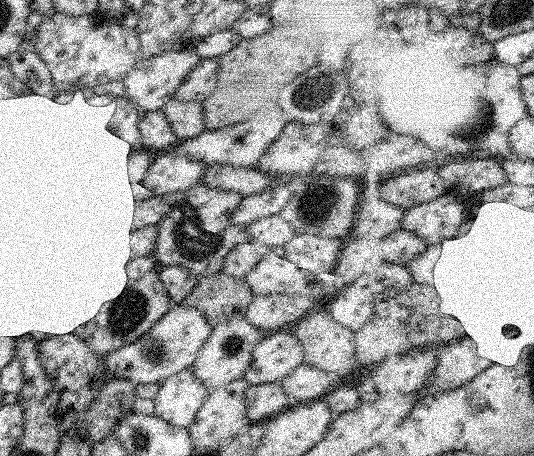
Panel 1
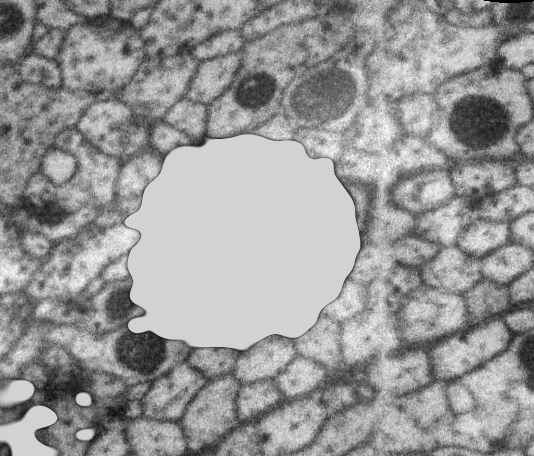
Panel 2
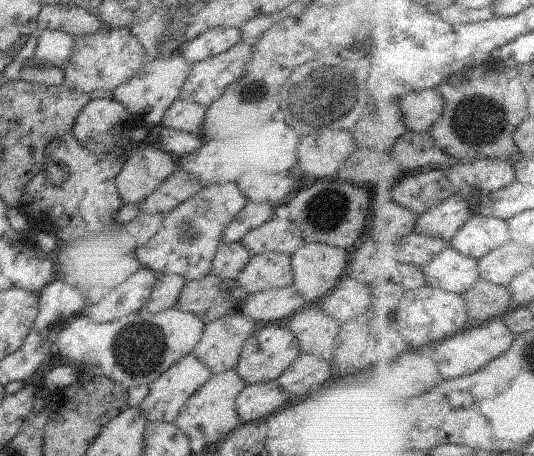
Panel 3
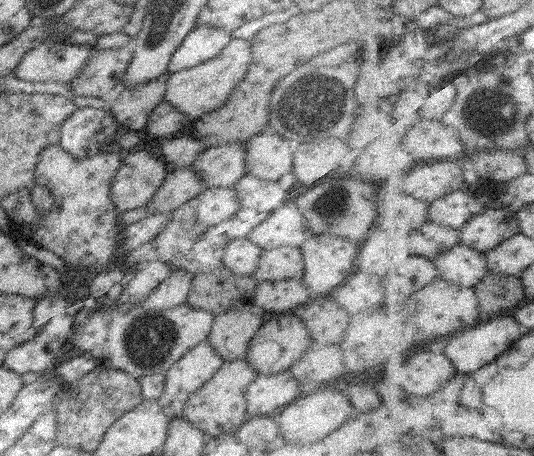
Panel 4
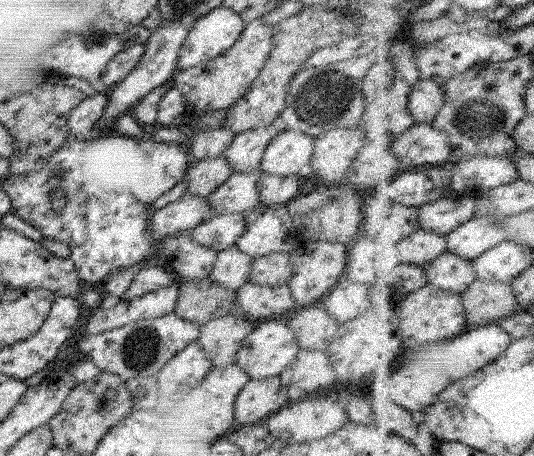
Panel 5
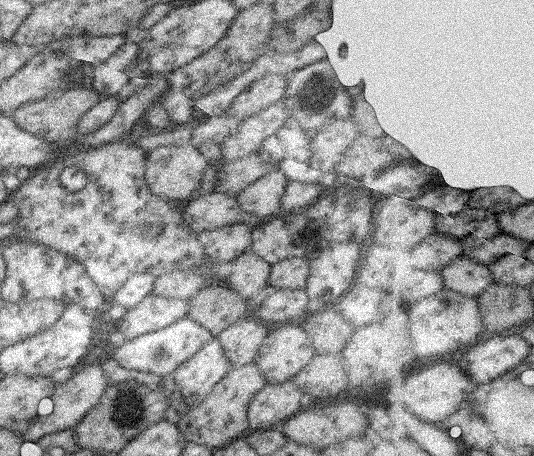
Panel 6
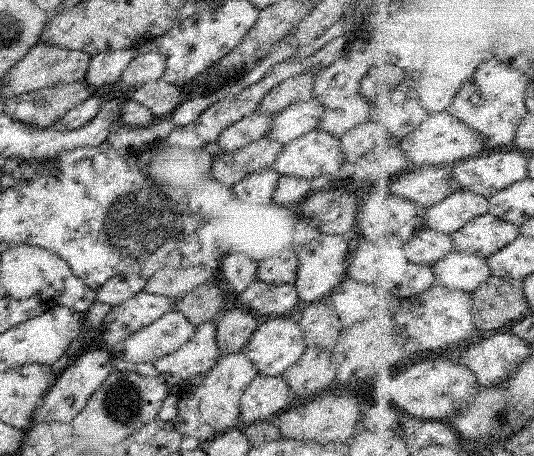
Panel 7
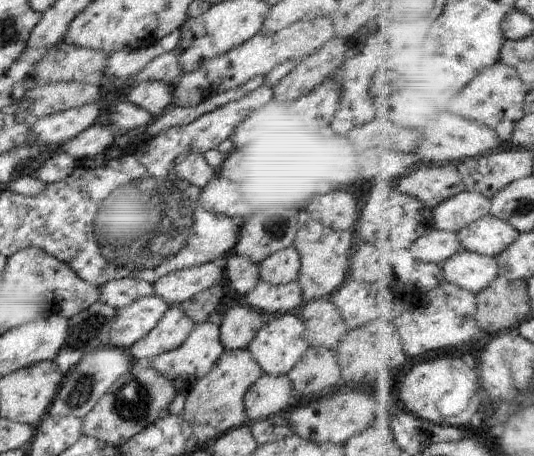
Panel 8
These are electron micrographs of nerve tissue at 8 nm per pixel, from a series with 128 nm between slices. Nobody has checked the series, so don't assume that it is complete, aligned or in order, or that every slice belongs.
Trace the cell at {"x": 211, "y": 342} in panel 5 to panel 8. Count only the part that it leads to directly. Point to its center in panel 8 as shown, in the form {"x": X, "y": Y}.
{"x": 240, "y": 326}

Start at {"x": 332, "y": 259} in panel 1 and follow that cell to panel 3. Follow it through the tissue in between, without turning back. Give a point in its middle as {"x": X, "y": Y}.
{"x": 317, "y": 269}

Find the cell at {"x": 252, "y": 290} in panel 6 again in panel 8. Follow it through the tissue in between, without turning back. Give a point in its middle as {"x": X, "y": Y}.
{"x": 243, "y": 274}

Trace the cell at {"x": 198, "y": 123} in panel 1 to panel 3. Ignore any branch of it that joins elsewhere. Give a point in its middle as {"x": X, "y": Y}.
{"x": 185, "y": 116}

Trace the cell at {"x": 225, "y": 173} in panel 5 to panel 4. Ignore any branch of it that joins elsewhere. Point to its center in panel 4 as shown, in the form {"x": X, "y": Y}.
{"x": 182, "y": 185}

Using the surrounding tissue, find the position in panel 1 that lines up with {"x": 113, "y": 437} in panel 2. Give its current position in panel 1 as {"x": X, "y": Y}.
{"x": 123, "y": 441}

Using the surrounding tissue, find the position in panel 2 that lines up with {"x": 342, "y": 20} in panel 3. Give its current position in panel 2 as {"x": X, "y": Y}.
{"x": 342, "y": 20}

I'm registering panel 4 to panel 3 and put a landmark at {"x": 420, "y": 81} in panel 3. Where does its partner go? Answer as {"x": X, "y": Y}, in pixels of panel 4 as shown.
{"x": 409, "y": 89}

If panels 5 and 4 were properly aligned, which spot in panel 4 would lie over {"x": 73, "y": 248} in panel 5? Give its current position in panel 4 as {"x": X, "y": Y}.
{"x": 62, "y": 256}

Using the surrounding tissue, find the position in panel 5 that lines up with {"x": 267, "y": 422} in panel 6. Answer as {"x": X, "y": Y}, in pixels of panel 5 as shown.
{"x": 253, "y": 417}

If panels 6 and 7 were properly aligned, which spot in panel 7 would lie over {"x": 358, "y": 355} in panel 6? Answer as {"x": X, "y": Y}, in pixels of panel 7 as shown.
{"x": 344, "y": 350}

